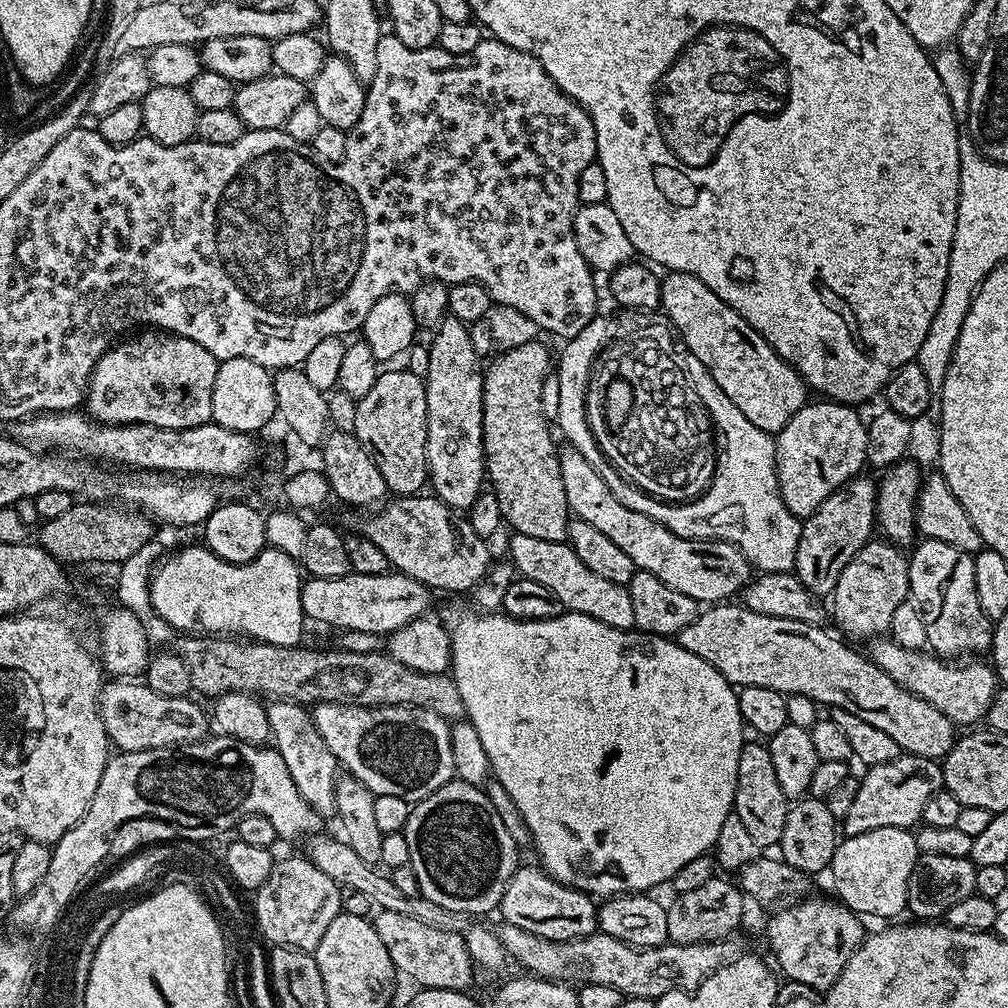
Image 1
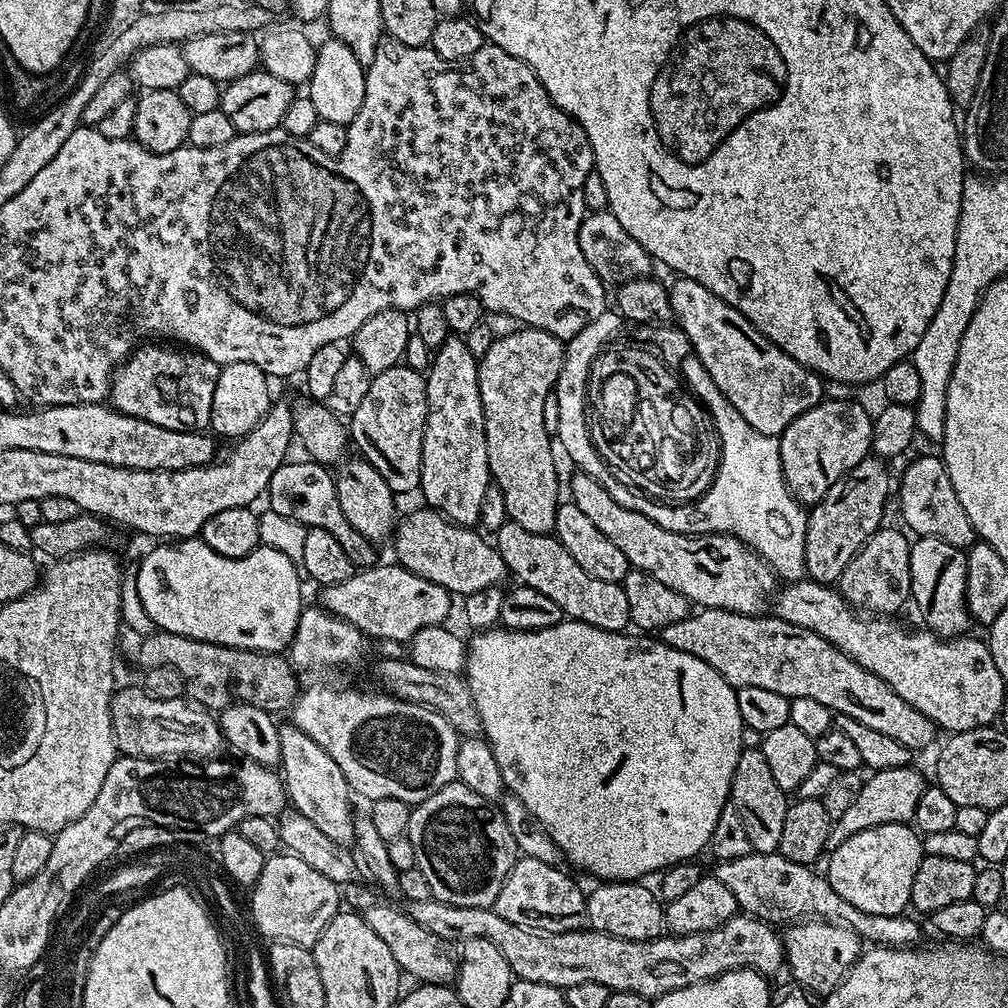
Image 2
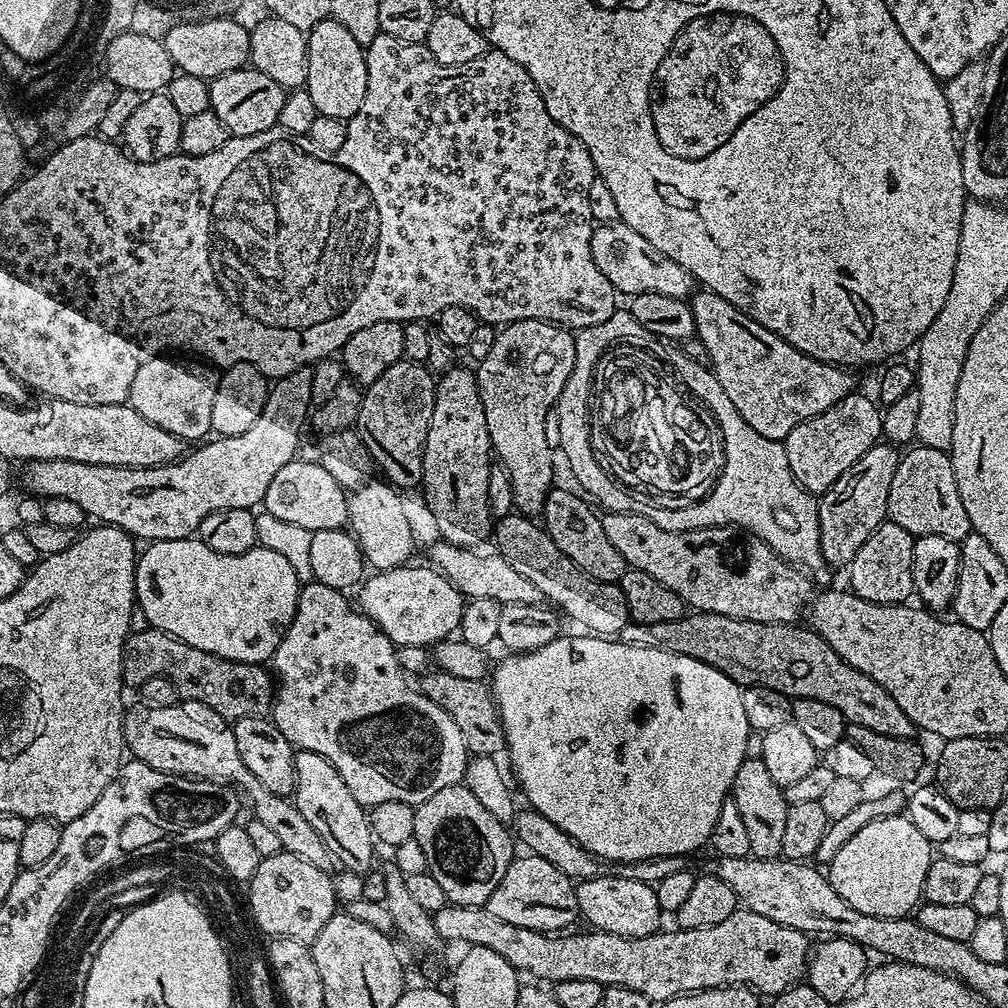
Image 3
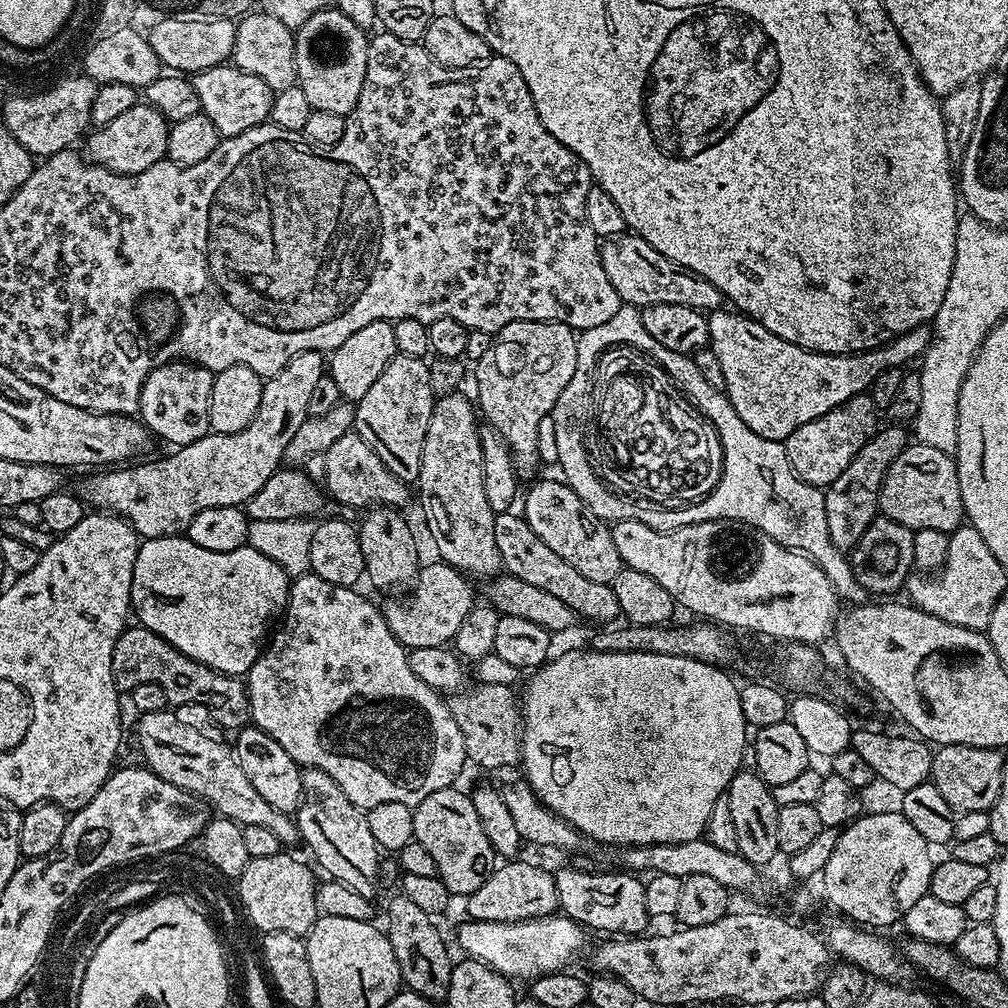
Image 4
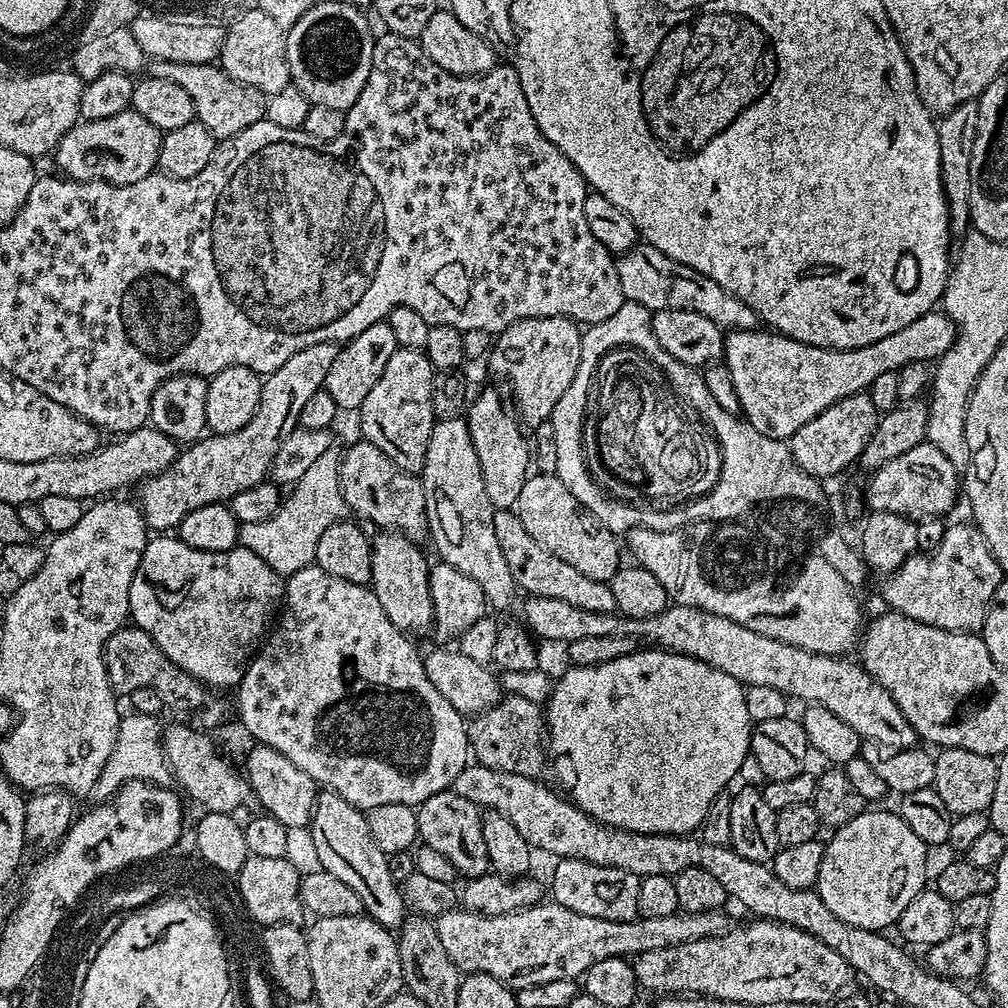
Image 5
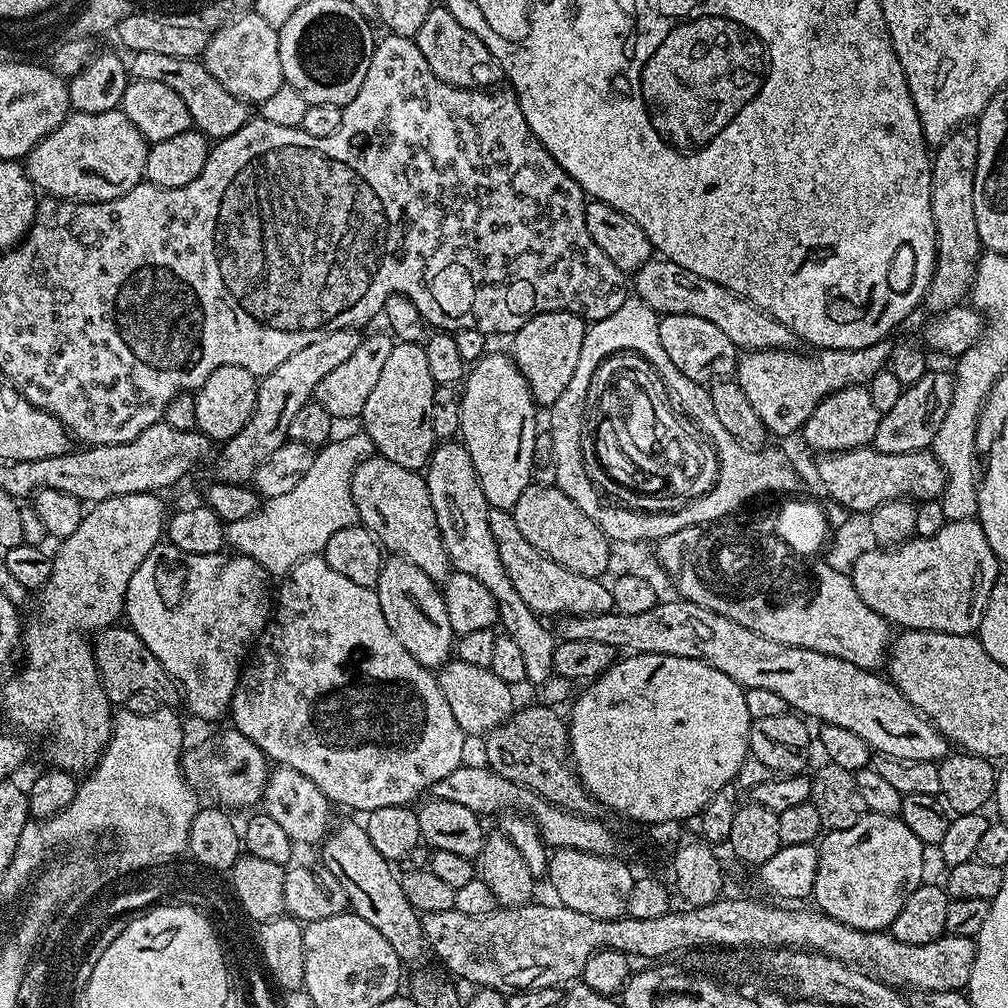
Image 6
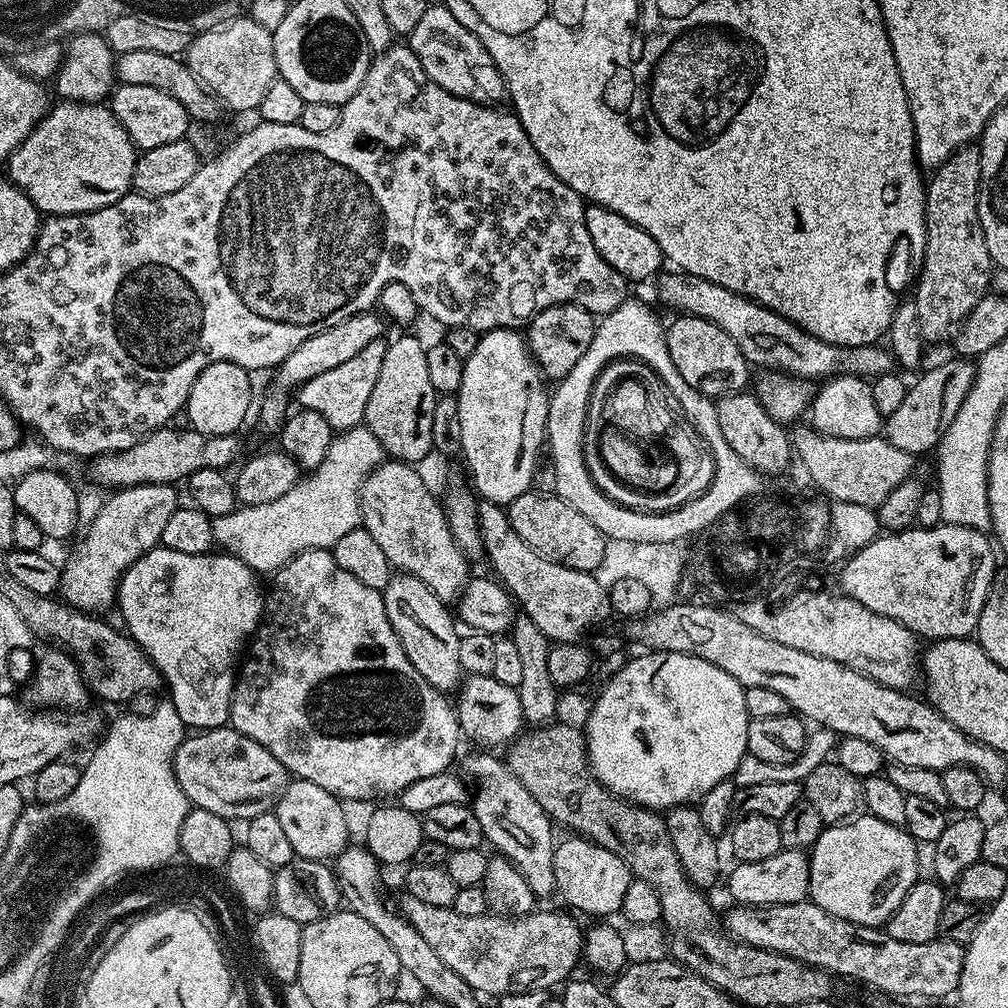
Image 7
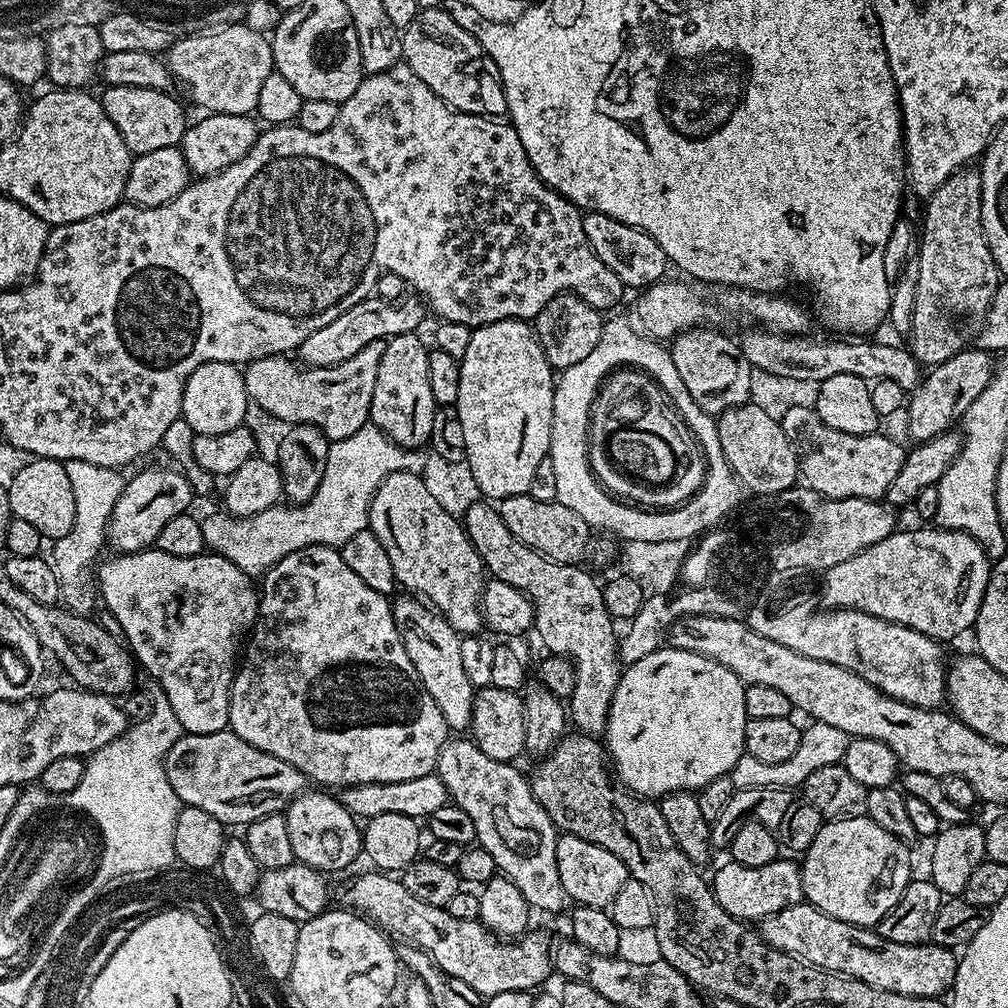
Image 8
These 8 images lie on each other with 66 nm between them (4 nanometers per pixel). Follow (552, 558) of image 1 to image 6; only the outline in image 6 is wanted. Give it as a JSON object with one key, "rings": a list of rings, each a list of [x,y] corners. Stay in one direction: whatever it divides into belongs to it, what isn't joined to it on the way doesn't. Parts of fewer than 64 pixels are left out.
{"rings":[[[489,508],[488,517],[490,534],[494,534],[494,546],[498,546],[498,558],[502,558],[502,566],[506,566],[506,574],[510,574],[510,582],[514,582],[514,590],[518,590],[522,602],[526,602],[526,606],[530,606],[530,610],[537,616],[559,618],[613,611],[612,590],[607,583],[603,584],[603,579],[574,574],[574,570],[558,566],[558,562],[530,546],[530,542],[522,538],[518,526],[514,526],[509,509]]]}

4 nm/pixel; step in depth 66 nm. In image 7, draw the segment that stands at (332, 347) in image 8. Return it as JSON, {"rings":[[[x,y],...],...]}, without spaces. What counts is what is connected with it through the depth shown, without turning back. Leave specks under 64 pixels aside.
{"rings":[[[369,310],[338,322],[338,326],[334,326],[330,330],[322,330],[322,334],[314,334],[314,338],[306,338],[306,342],[302,342],[302,346],[298,346],[298,350],[294,350],[294,354],[287,356],[275,369],[276,392],[270,393],[261,404],[260,401],[258,404],[261,422],[272,430],[279,429],[290,412],[288,395],[291,392],[293,395],[300,385],[306,383],[310,378],[314,378],[326,370],[334,370],[334,366],[342,366],[342,362],[354,358],[354,354],[358,354],[358,350],[366,350],[366,346],[370,346],[370,342],[381,339],[385,335],[383,323],[385,324],[385,321],[375,311]]]}

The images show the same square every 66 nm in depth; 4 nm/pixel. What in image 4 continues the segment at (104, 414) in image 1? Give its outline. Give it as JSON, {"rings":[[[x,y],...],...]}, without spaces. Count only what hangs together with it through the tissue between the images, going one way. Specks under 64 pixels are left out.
{"rings":[[[191,362],[158,366],[146,378],[140,395],[139,419],[153,437],[161,436],[168,446],[183,446],[209,435],[208,415],[214,373]]]}

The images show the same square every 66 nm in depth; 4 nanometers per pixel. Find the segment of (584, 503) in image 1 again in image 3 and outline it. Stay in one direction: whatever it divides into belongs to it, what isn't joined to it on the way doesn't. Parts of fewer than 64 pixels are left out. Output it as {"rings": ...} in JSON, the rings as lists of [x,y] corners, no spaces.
{"rings":[[[604,512],[600,516],[602,522],[602,530],[606,530],[606,538],[610,538],[610,543],[614,545],[614,550],[618,550],[618,554],[622,554],[625,565],[628,568],[637,568],[646,574],[650,574],[650,578],[658,578],[658,582],[662,582],[662,586],[670,586],[670,590],[674,590],[674,594],[678,594],[684,599],[685,605],[689,609],[697,612],[713,612],[714,614],[726,614],[730,618],[738,618],[739,620],[749,620],[750,622],[762,622],[763,624],[786,624],[795,621],[796,615],[801,615],[802,609],[809,603],[810,591],[808,592],[809,577],[805,575],[801,569],[787,564],[778,554],[774,554],[774,550],[766,542],[762,542],[762,538],[751,534],[745,535],[744,541],[740,544],[740,560],[736,560],[736,544],[732,541],[731,531],[728,528],[699,528],[693,532],[667,532],[658,526],[654,526],[654,522],[650,522],[650,518],[642,518],[638,514],[622,514],[621,512]]]}

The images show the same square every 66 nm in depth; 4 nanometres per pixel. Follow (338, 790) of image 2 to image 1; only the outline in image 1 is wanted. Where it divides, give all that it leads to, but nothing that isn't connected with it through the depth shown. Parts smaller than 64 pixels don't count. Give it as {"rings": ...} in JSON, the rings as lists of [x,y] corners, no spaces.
{"rings":[[[291,700],[273,703],[268,708],[270,718],[270,740],[276,752],[282,754],[282,762],[286,762],[286,770],[290,770],[290,778],[294,778],[294,786],[298,786],[298,794],[310,802],[310,806],[322,818],[335,813],[336,782],[338,765],[334,754],[330,754],[330,746],[322,742],[322,734],[318,734],[318,726],[312,720],[311,711],[305,705]]]}

